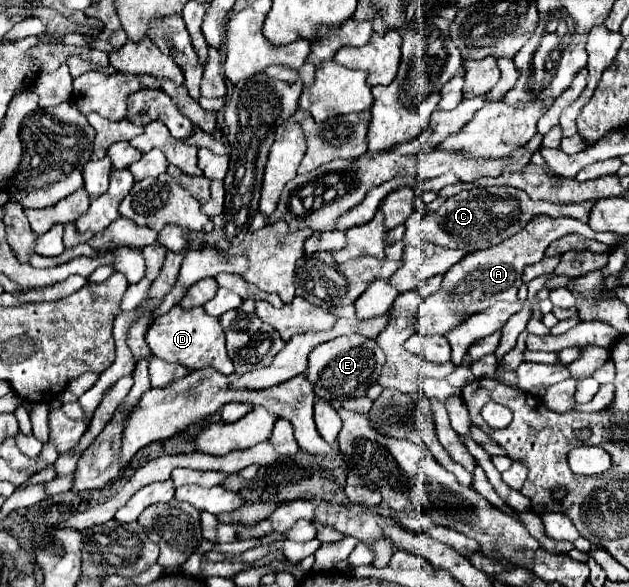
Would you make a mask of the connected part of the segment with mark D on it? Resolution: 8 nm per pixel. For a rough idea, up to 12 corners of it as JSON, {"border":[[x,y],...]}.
{"border":[[203,306],[149,326],[151,352],[189,370],[233,374],[225,334]]}

